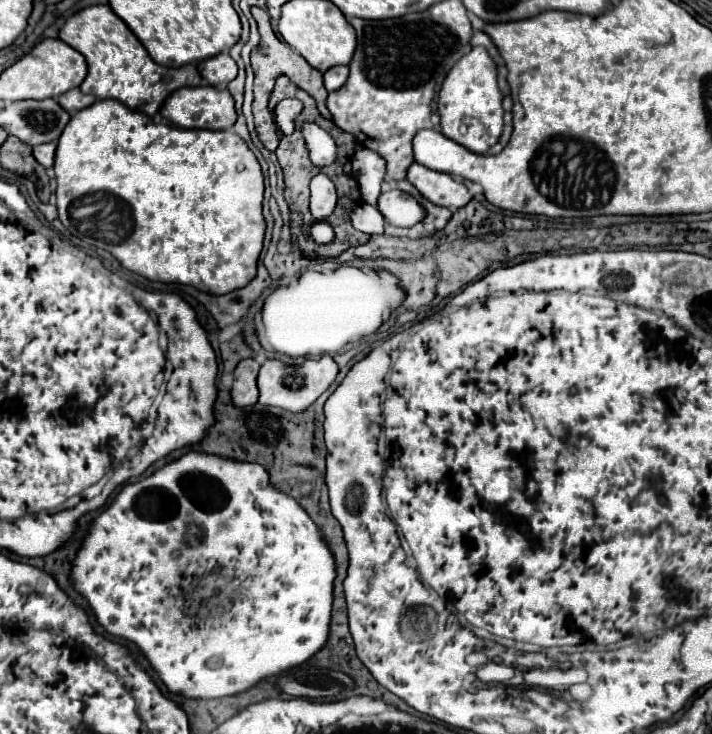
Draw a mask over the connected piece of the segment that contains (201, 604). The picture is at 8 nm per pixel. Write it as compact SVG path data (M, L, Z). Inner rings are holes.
M189 451L183 457L157 469L151 477L135 481L133 485L125 485L121 493L113 499L113 503L91 523L91 531L83 539L81 547L77 549L75 559L71 563L71 573L69 573L73 589L83 599L87 599L97 623L109 635L133 641L137 649L143 653L143 657L149 661L149 665L155 669L155 673L159 675L167 691L173 695L181 695L183 699L223 699L223 697L239 695L255 687L259 681L279 677L281 673L295 669L297 665L301 665L303 661L309 661L315 653L319 653L319 649L323 649L329 641L335 577L337 577L335 559L323 537L323 531L309 517L309 513L295 501L295 497L291 497L289 493L281 491L271 483L271 475L263 465L237 461L237 459L221 457L213 453L199 453L199 451ZM214 563L221 569L221 574L227 576L229 583L208 599L201 599L194 593L188 594L186 588L194 585L193 577L202 576L204 571L212 568ZM221 594L230 594L230 602L223 601ZM189 607L195 607L197 610L193 618L183 614L183 611Z

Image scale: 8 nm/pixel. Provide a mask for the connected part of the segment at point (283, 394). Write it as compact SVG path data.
M323 355L321 359L307 359L305 363L293 367L285 365L277 359L267 359L261 365L259 377L257 377L257 387L259 387L259 403L269 405L269 407L279 407L287 409L291 413L305 411L337 377L339 367L333 361L331 355Z

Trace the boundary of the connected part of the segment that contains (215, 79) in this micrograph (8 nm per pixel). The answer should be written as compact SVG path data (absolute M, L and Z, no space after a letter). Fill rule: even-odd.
M219 53L217 57L211 57L207 61L201 61L197 65L201 77L209 83L209 85L221 85L221 83L229 83L237 77L237 63L229 57L229 53Z

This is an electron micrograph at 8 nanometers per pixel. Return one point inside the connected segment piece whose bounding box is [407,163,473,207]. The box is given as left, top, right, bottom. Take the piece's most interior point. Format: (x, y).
(438, 187)

